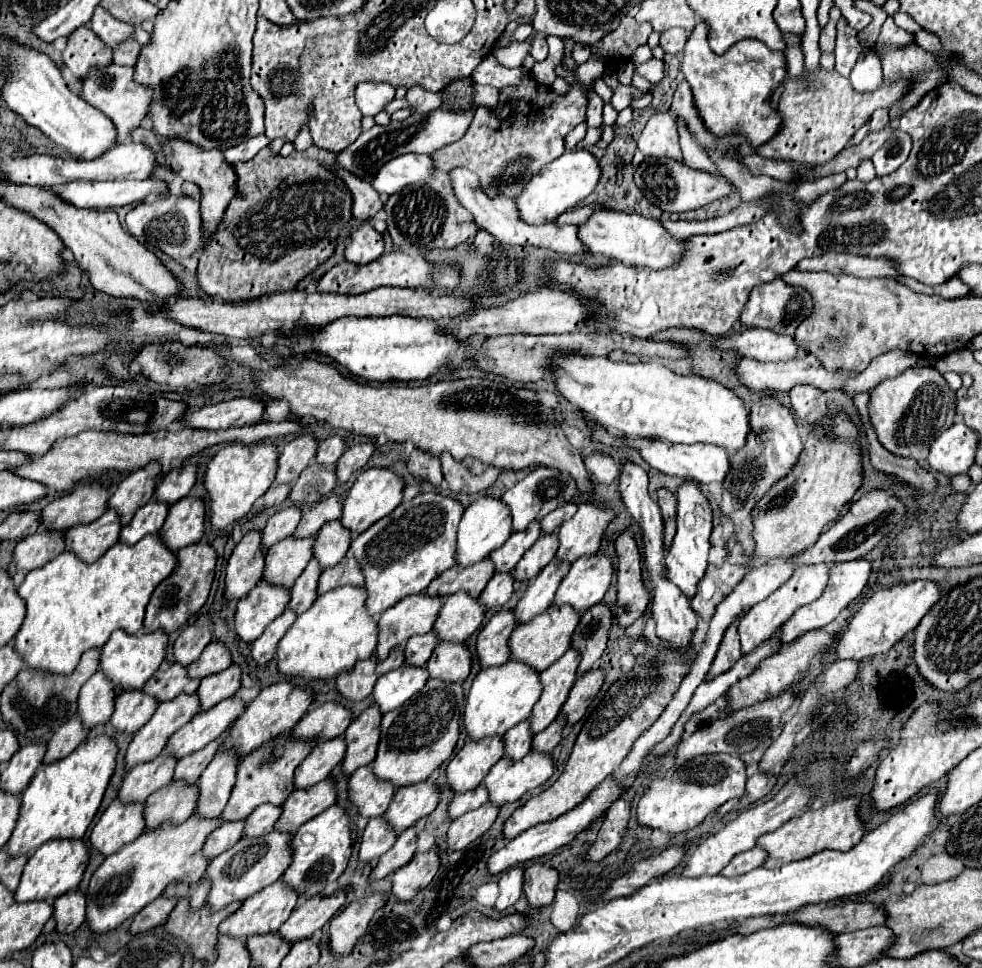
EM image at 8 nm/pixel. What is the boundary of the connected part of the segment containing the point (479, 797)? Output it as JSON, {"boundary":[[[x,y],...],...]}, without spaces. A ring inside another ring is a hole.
{"boundary":[[[481,785],[467,791],[467,793],[459,793],[459,795],[455,795],[453,803],[449,805],[449,815],[451,815],[451,819],[455,819],[455,817],[459,817],[459,815],[463,815],[467,811],[473,811],[473,809],[481,807],[487,799],[489,797],[487,797],[485,789],[481,789]]]}

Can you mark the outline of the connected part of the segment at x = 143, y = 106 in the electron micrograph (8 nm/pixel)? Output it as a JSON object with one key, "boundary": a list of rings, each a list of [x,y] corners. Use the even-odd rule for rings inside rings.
{"boundary":[[[109,65],[105,69],[95,69],[89,73],[89,77],[83,83],[81,97],[113,121],[113,125],[117,129],[117,145],[119,145],[119,143],[125,143],[125,139],[131,135],[131,131],[137,129],[141,125],[143,117],[149,113],[149,101],[153,99],[153,89],[149,89],[145,85],[137,85],[133,81],[133,69]]]}

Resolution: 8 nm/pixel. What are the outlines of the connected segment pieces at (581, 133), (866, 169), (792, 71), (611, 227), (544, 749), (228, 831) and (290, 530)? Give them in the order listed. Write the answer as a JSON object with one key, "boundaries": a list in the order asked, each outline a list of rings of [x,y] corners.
{"boundaries":[[[[581,123],[581,125],[577,125],[577,127],[565,137],[565,147],[567,147],[567,151],[573,151],[573,149],[577,147],[577,143],[585,137],[585,131],[587,131],[587,123]]],[[[863,161],[857,167],[857,179],[859,181],[871,181],[871,179],[875,179],[875,167],[873,167],[871,161]]],[[[791,45],[789,49],[785,49],[785,57],[787,57],[787,73],[789,73],[787,79],[795,77],[805,69],[805,55],[799,45]]],[[[601,207],[601,209],[595,209],[591,217],[577,227],[579,227],[577,237],[581,237],[581,243],[591,253],[601,253],[629,267],[643,265],[651,269],[663,269],[673,265],[683,251],[683,241],[675,241],[659,221],[643,215],[635,215],[635,213]]],[[[559,713],[559,717],[547,729],[543,729],[541,733],[535,735],[533,749],[539,753],[551,753],[559,745],[559,741],[563,739],[565,727],[567,727],[567,717],[563,713]]],[[[241,819],[241,821],[227,821],[227,823],[223,823],[219,829],[215,829],[215,831],[209,835],[207,843],[205,843],[205,851],[203,851],[205,857],[213,859],[213,857],[221,855],[223,851],[231,849],[231,847],[241,839],[243,823],[245,823],[245,819]]],[[[291,505],[287,509],[277,511],[273,517],[269,517],[267,527],[263,529],[263,547],[269,549],[273,543],[289,537],[295,533],[299,521],[301,521],[301,509]]]]}

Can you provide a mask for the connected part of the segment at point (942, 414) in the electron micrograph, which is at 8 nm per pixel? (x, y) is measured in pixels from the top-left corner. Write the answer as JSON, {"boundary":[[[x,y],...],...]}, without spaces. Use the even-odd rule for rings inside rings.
{"boundary":[[[909,367],[899,377],[885,379],[871,389],[869,419],[879,443],[889,453],[921,461],[927,459],[937,435],[953,425],[955,405],[955,391],[949,389],[941,373],[931,373],[931,367]]]}

